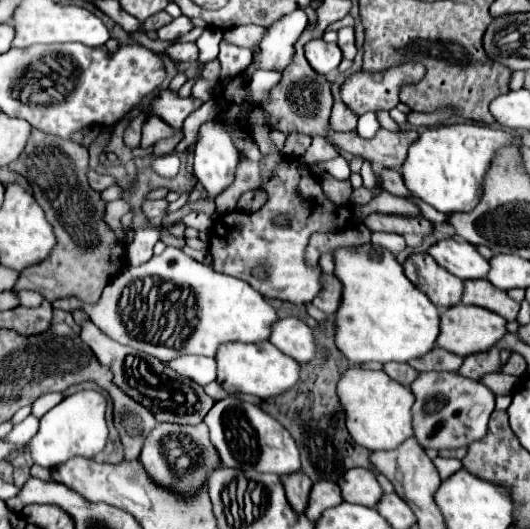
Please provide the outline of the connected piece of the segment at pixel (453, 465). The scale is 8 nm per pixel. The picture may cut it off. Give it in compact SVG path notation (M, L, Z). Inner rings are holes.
M437 456L433 460L433 464L437 466L437 470L439 470L443 480L449 478L451 474L455 474L457 470L461 470L461 460L457 460L457 458L441 458L441 456Z

